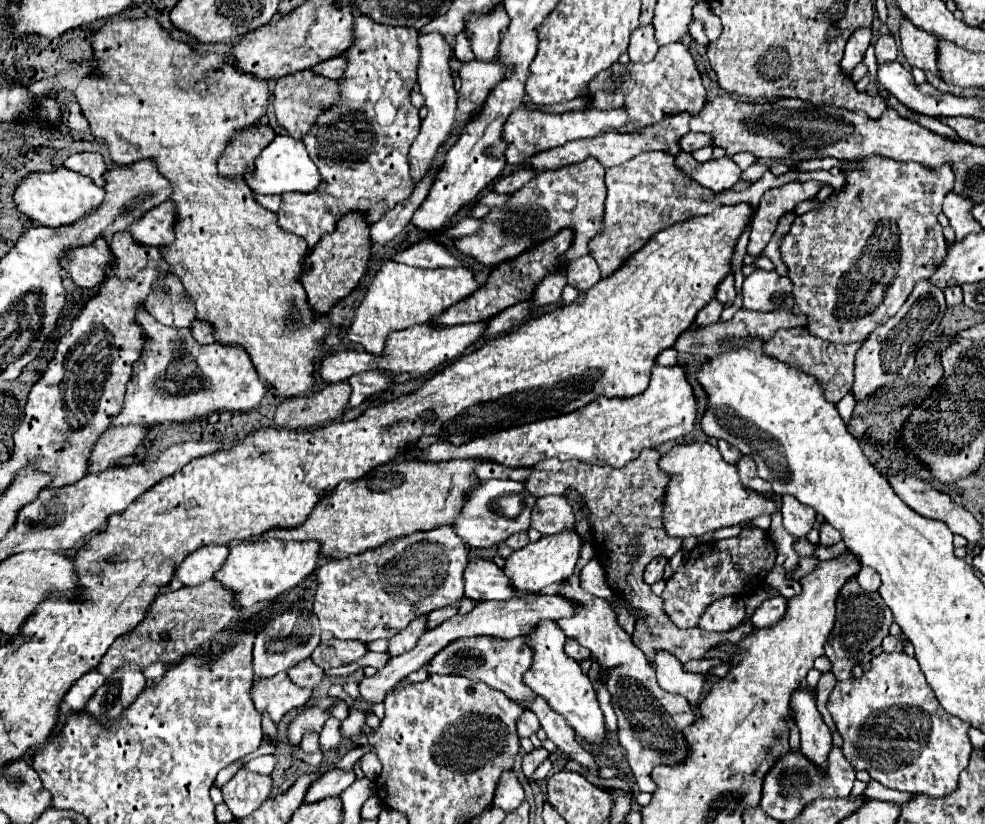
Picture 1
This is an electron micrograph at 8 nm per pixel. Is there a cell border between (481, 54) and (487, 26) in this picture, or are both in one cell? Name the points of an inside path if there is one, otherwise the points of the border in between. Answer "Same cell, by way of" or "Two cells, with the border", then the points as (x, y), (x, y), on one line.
Same cell, by way of (484, 40)

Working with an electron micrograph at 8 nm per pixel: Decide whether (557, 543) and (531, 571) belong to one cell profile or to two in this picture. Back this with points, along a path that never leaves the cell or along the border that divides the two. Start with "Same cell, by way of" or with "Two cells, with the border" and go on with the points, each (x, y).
Same cell, by way of (550, 564)

